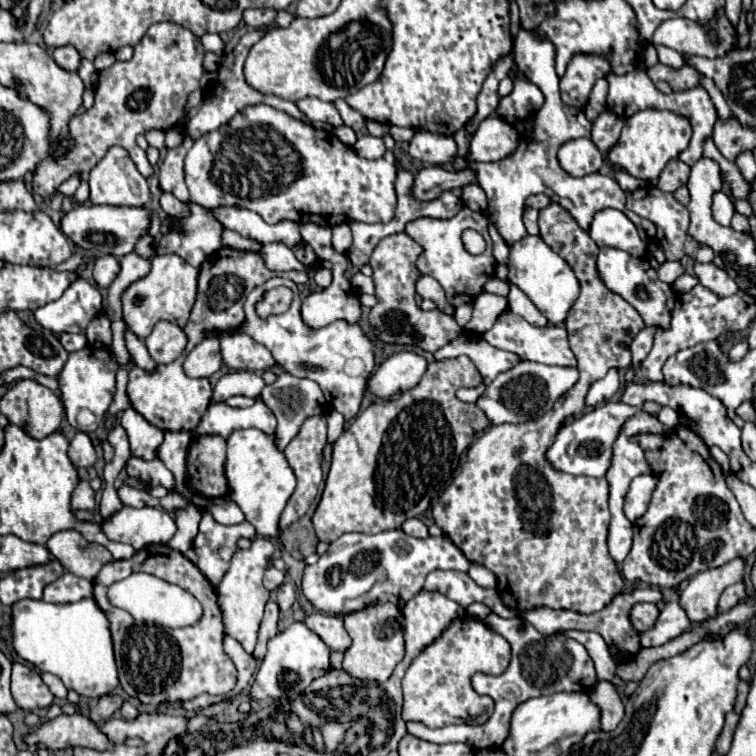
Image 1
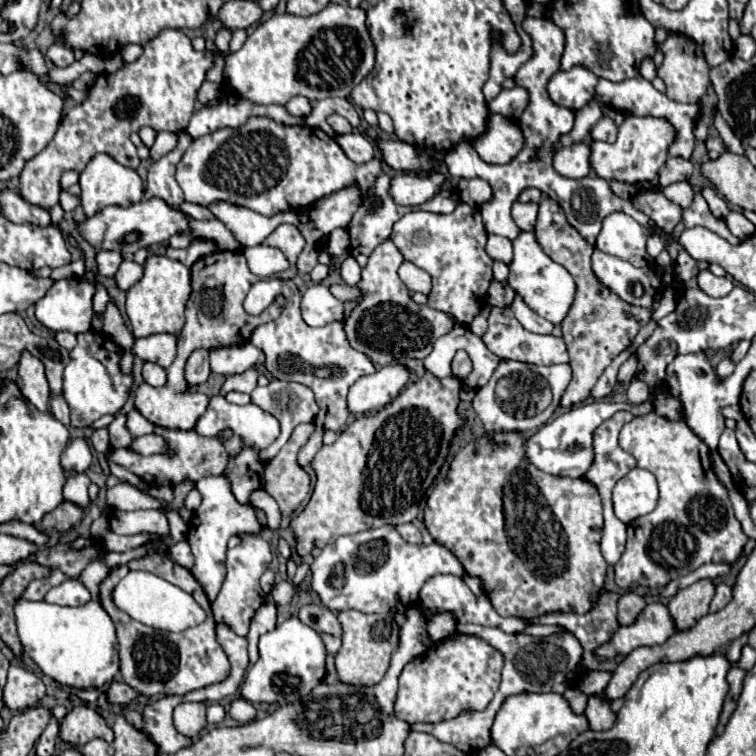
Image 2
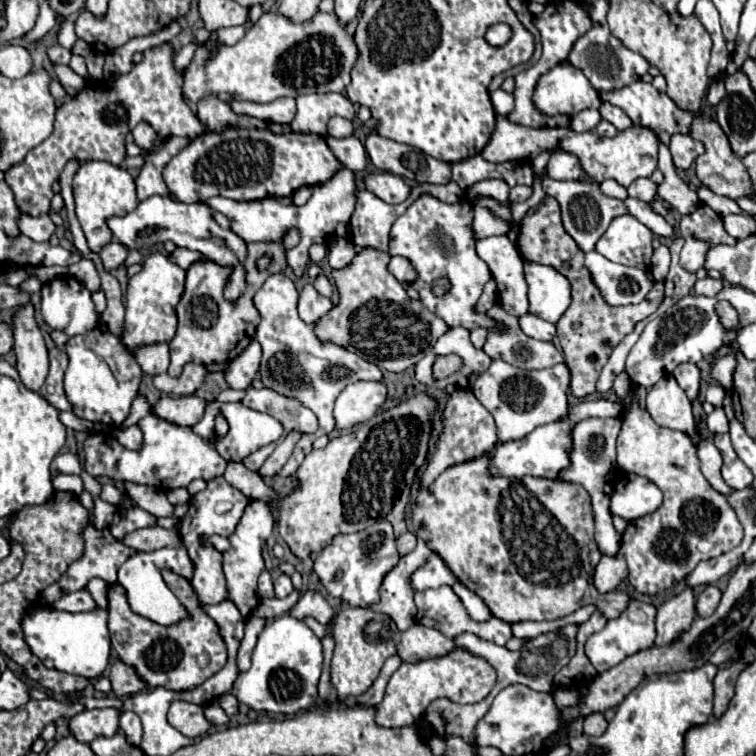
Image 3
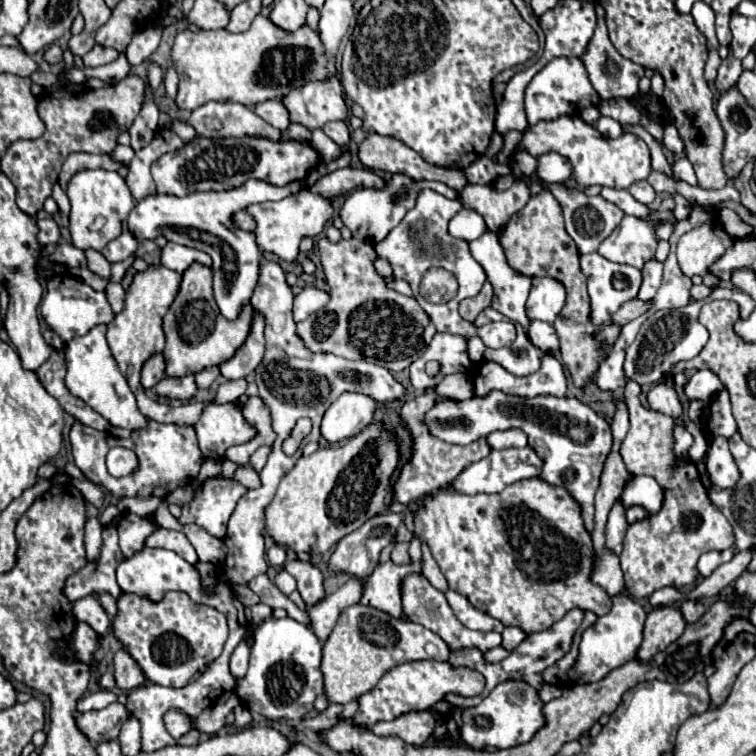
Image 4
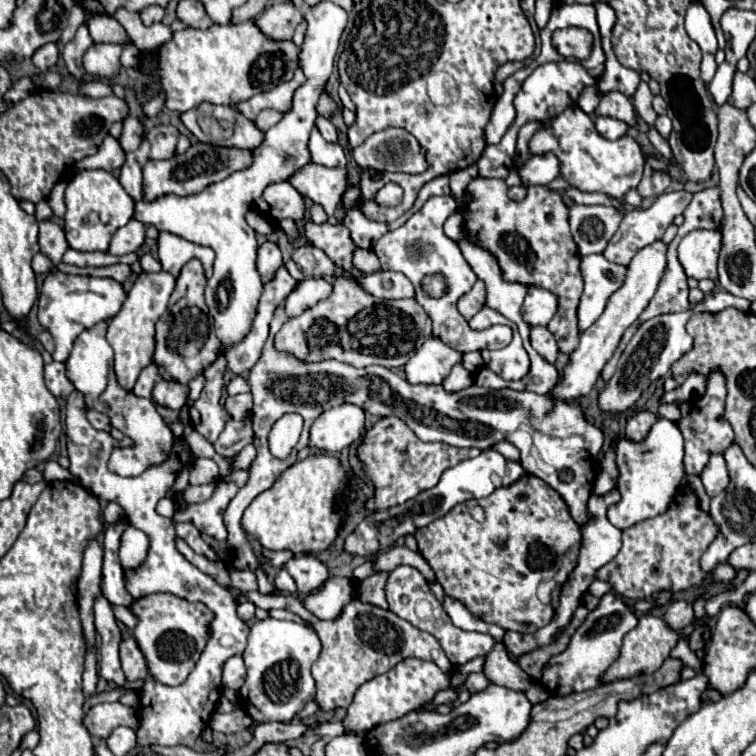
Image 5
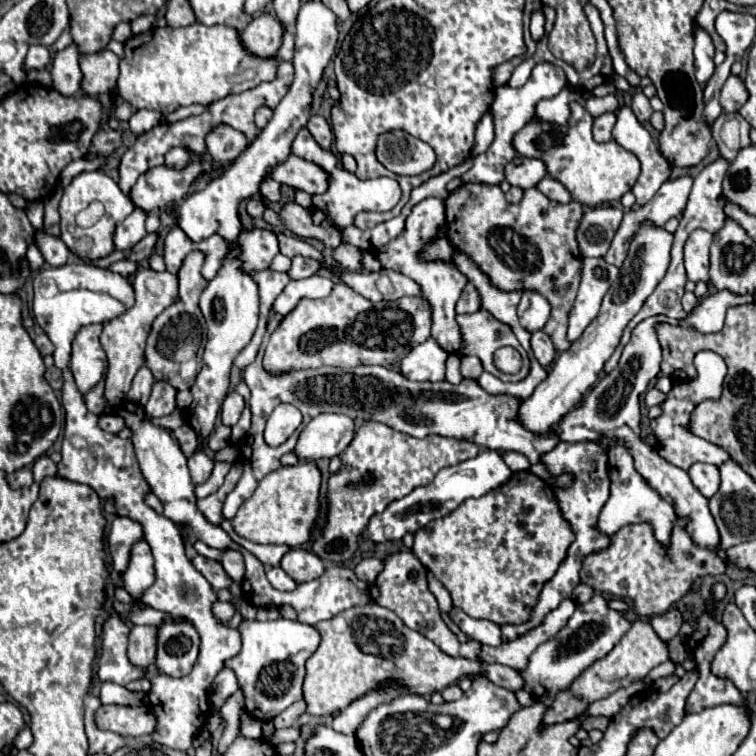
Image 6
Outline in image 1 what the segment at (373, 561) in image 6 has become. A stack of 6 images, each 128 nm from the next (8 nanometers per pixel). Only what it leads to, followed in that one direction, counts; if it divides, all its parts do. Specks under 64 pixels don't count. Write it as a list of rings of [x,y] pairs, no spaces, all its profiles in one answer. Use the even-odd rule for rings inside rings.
[[[418,518],[406,520],[406,522],[402,524],[402,530],[404,530],[406,534],[410,534],[410,536],[416,536],[416,538],[428,538],[428,528],[426,528],[426,524],[424,524],[422,520],[418,520]]]

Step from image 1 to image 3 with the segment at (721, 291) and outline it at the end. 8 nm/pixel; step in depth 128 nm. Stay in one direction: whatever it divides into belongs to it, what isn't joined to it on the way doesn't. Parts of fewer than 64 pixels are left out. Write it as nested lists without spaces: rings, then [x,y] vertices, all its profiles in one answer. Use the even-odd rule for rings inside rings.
[[[706,276],[704,280],[698,280],[694,284],[694,292],[704,294],[704,296],[716,296],[722,288],[724,288],[722,280],[716,280],[716,278],[710,278],[710,276]]]

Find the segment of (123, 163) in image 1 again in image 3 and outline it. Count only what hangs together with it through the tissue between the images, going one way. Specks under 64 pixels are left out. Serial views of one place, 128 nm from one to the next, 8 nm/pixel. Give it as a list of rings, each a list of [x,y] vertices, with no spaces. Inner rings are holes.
[[[84,162],[80,164],[76,176],[74,176],[74,200],[76,200],[76,216],[82,224],[82,230],[88,240],[88,248],[92,252],[100,252],[102,246],[106,246],[112,240],[112,234],[106,226],[106,220],[110,216],[124,216],[132,212],[138,206],[136,198],[136,182],[128,174],[128,170],[108,164],[108,162]],[[82,258],[78,264],[72,264],[68,268],[68,272],[72,276],[76,276],[80,280],[80,284],[84,284],[90,292],[100,292],[100,274],[96,270],[96,264],[90,258]]]

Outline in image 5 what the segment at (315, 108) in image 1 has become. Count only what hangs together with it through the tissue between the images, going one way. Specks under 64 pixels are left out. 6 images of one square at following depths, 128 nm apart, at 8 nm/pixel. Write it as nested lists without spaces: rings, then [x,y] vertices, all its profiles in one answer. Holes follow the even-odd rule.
[[[262,110],[256,118],[256,126],[262,130],[268,130],[272,128],[272,124],[278,124],[278,122],[280,122],[280,112],[276,110]],[[318,115],[315,127],[318,128],[326,142],[338,142],[338,130],[336,130],[336,126],[332,124],[331,120],[326,120],[323,116]]]

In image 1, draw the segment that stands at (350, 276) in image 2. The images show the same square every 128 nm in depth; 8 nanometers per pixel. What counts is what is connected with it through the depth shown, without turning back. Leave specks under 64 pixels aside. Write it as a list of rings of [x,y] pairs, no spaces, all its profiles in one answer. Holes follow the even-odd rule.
[[[362,272],[354,274],[350,282],[352,282],[352,288],[354,288],[358,294],[374,294],[374,280],[368,278],[368,276],[364,276]]]

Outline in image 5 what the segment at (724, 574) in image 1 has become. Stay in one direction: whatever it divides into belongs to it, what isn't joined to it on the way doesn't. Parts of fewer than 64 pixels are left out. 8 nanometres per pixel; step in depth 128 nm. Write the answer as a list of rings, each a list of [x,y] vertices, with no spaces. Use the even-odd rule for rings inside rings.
[[[652,614],[642,616],[638,626],[624,636],[622,652],[620,652],[618,660],[604,674],[604,682],[612,682],[612,680],[620,680],[620,678],[632,678],[632,676],[656,672],[656,668],[660,668],[664,658],[668,658],[668,654],[676,646],[676,642],[678,642],[678,632],[672,632],[672,628],[668,628],[668,624],[664,624],[664,618],[652,616]]]

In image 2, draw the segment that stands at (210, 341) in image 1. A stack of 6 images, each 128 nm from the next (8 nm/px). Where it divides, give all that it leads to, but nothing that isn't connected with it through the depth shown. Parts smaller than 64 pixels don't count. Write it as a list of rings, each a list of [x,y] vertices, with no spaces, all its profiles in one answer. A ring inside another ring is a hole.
[[[198,348],[196,352],[190,354],[190,358],[186,362],[186,380],[190,386],[198,386],[208,380],[208,376],[210,376],[208,354],[210,352],[206,348]]]

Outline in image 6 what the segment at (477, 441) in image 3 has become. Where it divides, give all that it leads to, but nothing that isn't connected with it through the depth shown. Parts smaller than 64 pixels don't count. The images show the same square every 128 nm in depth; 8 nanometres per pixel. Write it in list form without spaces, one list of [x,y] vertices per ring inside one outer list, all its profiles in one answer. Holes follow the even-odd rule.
[[[364,422],[356,430],[350,446],[344,450],[344,468],[338,474],[332,474],[328,480],[328,522],[322,534],[312,542],[314,554],[318,554],[326,566],[350,560],[372,514],[384,512],[390,502],[404,498],[414,488],[432,484],[440,468],[464,462],[472,456],[478,456],[478,452],[480,448],[466,440],[440,436],[420,440],[404,432],[396,432],[380,422]]]

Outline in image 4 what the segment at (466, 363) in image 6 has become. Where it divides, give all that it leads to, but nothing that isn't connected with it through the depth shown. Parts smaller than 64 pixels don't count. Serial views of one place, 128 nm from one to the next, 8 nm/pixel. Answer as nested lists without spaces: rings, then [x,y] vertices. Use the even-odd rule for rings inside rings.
[[[472,336],[472,338],[468,338],[468,354],[470,354],[470,358],[472,360],[476,360],[476,362],[480,362],[482,360],[482,352],[484,352],[484,342],[480,340],[480,336]]]

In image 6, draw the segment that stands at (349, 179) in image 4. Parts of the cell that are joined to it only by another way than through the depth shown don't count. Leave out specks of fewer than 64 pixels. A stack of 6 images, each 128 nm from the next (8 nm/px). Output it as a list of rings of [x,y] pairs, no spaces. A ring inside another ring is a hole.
[[[290,156],[286,162],[278,164],[270,172],[270,176],[280,184],[288,184],[312,196],[324,194],[328,190],[328,172],[324,172],[322,168],[316,168],[316,164],[298,156]]]

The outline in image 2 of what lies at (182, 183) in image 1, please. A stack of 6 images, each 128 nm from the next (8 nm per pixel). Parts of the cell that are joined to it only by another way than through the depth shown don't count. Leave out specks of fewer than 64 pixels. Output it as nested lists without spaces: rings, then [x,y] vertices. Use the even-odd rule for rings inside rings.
[[[180,132],[178,138],[180,138],[178,146],[148,168],[148,180],[144,192],[146,198],[156,196],[170,206],[176,206],[184,200],[182,188],[176,184],[176,164],[182,160],[184,152],[192,144],[192,138],[186,132]]]

